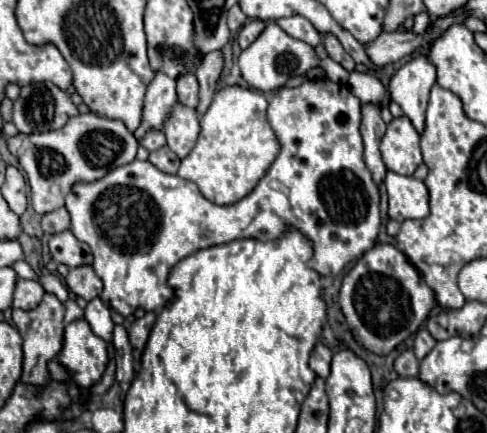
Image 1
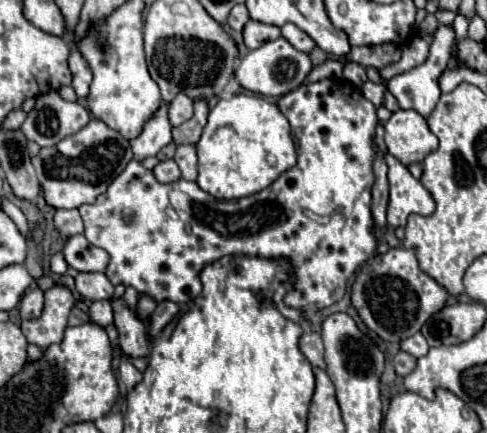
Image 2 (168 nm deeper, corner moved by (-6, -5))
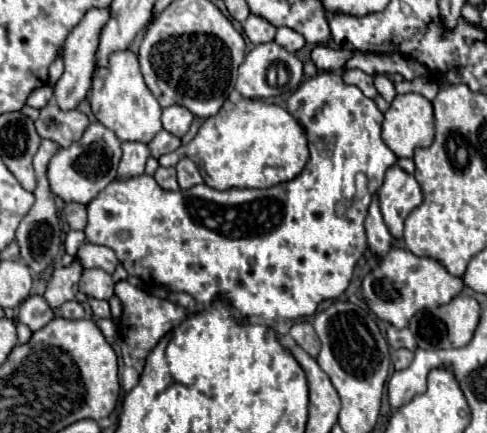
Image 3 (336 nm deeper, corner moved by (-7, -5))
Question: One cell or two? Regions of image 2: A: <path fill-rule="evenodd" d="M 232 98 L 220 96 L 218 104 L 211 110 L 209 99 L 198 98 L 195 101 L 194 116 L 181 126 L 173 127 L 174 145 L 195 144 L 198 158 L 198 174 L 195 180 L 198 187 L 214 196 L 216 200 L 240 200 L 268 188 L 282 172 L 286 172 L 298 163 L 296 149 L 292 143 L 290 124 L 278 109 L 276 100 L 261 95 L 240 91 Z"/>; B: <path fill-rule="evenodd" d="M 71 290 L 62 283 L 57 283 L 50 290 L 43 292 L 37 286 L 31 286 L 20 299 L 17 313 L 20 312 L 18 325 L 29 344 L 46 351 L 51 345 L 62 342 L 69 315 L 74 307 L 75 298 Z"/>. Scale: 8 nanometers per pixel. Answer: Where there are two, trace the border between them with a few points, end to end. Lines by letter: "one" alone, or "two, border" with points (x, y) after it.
A: two, border (210, 110), (207, 113), (207, 119), (201, 136), (195, 145)
B: two, border (44, 292), (44, 303), (41, 313), (36, 318), (20, 319)

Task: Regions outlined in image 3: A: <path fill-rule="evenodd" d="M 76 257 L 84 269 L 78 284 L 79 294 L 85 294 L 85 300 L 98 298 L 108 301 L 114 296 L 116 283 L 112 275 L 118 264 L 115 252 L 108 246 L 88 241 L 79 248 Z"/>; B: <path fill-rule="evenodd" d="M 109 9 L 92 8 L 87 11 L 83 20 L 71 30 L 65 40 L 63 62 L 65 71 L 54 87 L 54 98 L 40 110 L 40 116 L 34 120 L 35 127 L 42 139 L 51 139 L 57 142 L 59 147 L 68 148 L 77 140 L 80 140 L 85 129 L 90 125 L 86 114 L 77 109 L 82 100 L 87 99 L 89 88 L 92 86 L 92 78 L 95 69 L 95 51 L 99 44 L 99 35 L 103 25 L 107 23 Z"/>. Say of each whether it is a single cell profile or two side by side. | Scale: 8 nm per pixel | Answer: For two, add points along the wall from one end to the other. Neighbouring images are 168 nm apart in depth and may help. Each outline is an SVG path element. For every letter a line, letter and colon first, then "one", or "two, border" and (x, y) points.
A: two, border (84, 269), (98, 267), (111, 275)
B: two, border (53, 99), (55, 104), (63, 110), (76, 108)

